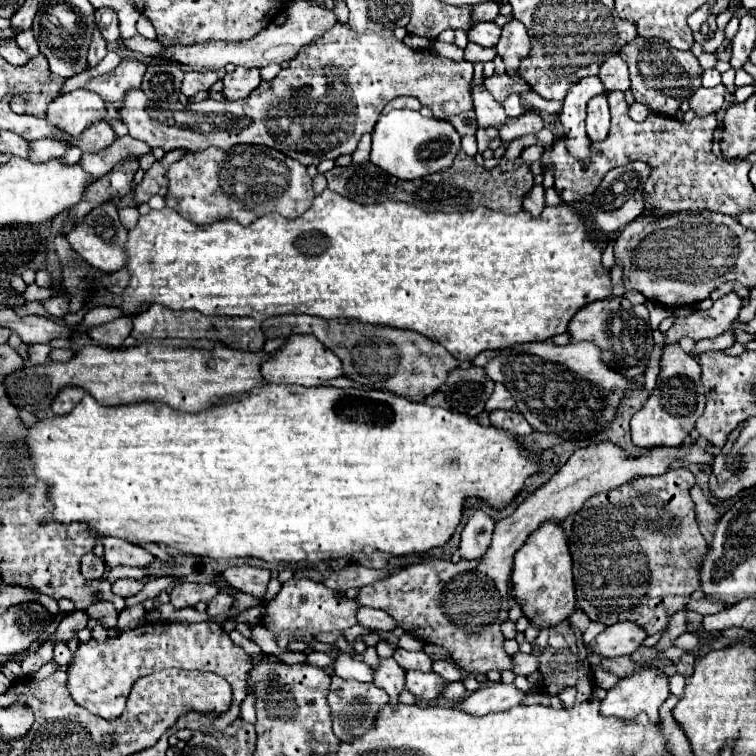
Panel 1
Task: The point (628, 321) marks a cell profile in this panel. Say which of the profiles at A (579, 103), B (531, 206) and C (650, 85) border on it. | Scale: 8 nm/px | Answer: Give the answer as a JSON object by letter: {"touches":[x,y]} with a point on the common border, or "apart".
{"A":"apart","B":"apart","C":"apart"}

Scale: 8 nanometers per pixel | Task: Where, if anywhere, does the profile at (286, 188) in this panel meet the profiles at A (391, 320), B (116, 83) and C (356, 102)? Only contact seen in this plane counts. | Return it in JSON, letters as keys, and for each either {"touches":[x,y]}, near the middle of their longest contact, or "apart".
{"A":{"touches":[235,219]},"B":"apart","C":{"touches":[252,144]}}

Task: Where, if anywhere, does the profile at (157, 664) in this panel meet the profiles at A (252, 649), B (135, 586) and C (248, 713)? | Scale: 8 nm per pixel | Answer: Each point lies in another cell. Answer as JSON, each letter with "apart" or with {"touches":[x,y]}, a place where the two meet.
{"A":{"touches":[238,645]},"B":"apart","C":{"touches":[240,706]}}

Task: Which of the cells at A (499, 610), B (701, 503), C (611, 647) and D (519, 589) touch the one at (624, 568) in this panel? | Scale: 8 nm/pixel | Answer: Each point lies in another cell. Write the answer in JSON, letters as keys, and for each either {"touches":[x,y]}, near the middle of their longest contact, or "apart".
{"A":{"touches":[621,485]},"B":{"touches":[695,515]},"C":{"touches":[631,622]},"D":{"touches":[572,572]}}

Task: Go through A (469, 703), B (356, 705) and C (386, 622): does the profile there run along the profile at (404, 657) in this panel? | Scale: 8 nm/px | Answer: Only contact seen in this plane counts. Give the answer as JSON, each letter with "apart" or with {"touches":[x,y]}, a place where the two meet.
{"A":"apart","B":"apart","C":"apart"}

